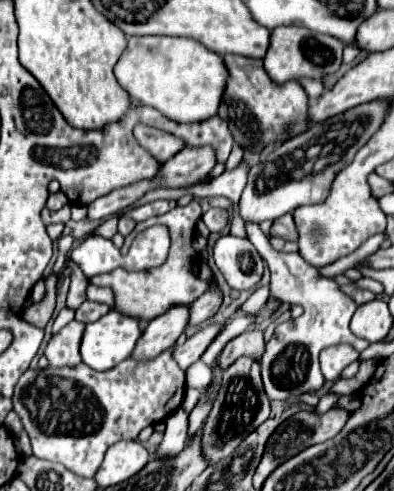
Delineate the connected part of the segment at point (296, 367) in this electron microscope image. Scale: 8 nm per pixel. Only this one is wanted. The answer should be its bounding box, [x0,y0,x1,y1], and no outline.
[246,224,368,400]

